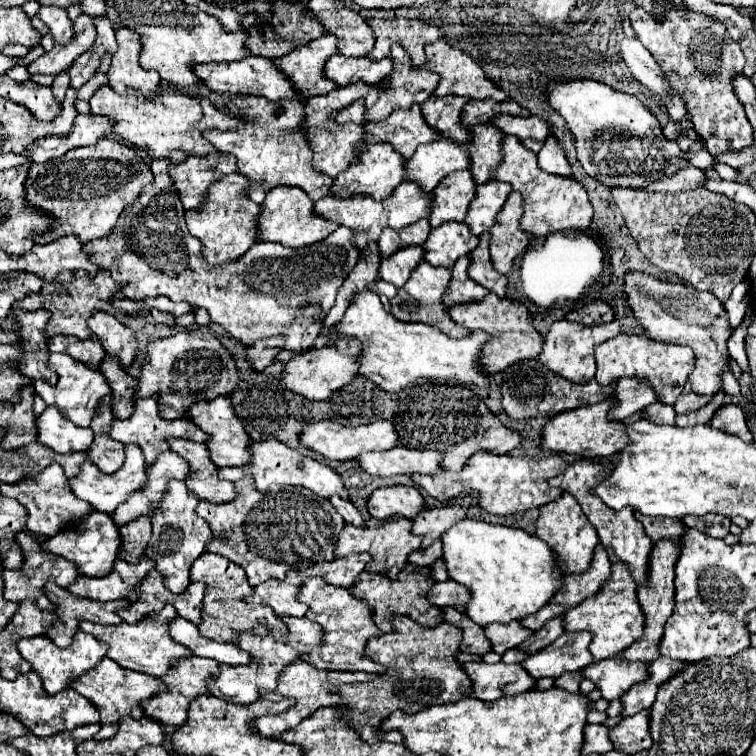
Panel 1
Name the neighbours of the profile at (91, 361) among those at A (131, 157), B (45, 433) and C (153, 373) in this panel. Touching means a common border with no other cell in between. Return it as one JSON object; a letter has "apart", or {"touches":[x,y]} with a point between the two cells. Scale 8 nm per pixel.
{"A":"apart","B":"apart","C":"apart"}

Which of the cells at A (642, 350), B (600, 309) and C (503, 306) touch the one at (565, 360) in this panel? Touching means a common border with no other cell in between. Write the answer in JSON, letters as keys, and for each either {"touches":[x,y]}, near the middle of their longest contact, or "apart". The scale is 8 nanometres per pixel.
{"A":{"touches":[594,349]},"B":{"touches":[585,325]},"C":{"touches":[542,347]}}

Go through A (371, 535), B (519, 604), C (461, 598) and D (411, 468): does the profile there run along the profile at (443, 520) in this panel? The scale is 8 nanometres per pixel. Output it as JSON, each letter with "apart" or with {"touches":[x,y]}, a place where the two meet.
{"A":{"touches":[416,533]},"B":{"touches":[451,526]},"C":"apart","D":"apart"}

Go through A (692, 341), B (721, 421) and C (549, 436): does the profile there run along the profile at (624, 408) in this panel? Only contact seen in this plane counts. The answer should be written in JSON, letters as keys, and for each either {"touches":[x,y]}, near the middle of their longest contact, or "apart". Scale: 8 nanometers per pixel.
{"A":"apart","B":"apart","C":{"touches":[610,409]}}

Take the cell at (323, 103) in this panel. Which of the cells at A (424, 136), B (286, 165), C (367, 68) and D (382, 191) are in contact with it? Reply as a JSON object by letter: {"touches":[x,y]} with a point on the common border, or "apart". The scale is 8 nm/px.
{"A":{"touches":[364,135]},"B":{"touches":[312,146]},"C":{"touches":[362,82]},"D":{"touches":[353,162]}}

